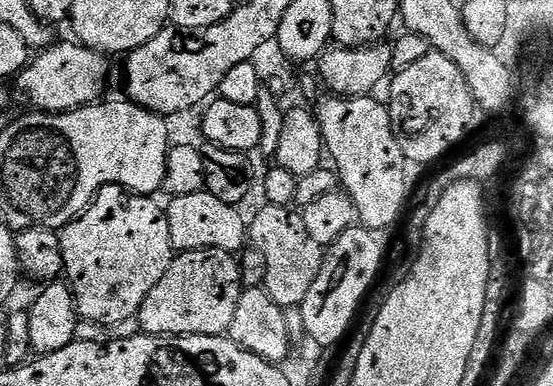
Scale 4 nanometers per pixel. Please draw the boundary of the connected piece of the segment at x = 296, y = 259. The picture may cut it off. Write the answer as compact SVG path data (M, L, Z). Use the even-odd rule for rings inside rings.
M267 205L253 224L248 225L248 237L252 245L263 252L267 260L267 276L263 289L283 308L300 306L301 301L311 292L315 276L319 276L321 265L325 262L326 251L307 233L307 224L303 224L300 213L288 206Z

